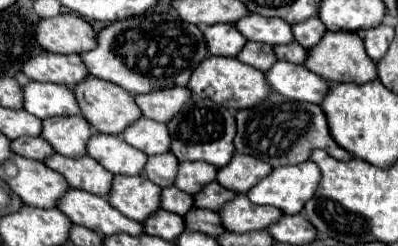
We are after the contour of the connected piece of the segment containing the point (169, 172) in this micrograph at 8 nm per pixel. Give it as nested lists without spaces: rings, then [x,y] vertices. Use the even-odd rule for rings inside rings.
[[[165,153],[165,155],[149,157],[143,175],[149,181],[157,183],[159,187],[173,185],[173,179],[177,175],[177,159],[175,159],[175,155],[173,153]]]

